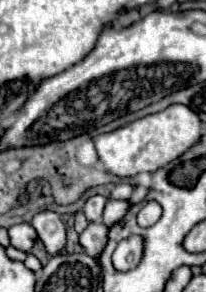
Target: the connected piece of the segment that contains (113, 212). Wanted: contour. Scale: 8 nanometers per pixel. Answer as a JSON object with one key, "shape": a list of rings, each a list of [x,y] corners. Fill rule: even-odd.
{"shape":[[[109,199],[107,205],[105,205],[105,211],[103,211],[103,223],[109,227],[109,225],[115,225],[117,221],[121,221],[121,217],[125,217],[129,209],[129,201],[117,201],[117,199]]]}

